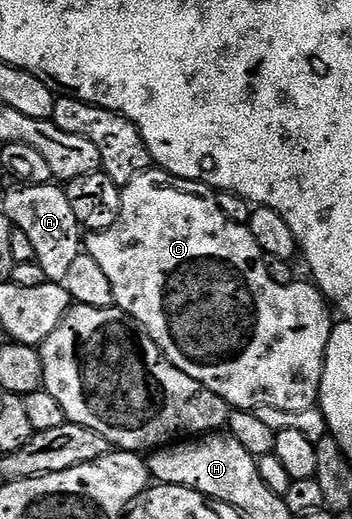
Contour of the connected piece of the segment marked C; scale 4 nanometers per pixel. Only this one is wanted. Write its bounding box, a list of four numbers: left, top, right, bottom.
[86,169,334,411]

